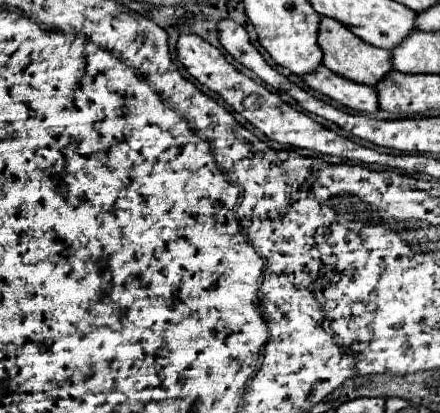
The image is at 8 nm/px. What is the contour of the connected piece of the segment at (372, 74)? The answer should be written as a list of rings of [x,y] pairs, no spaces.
[[[321,17],[319,23],[319,37],[317,37],[317,45],[323,53],[323,65],[327,69],[331,69],[333,73],[351,79],[355,83],[361,85],[377,85],[377,79],[381,79],[385,73],[391,71],[391,59],[389,59],[389,51],[373,47],[361,39],[357,39],[357,35],[353,35],[345,25],[337,23],[335,19],[329,17]]]

